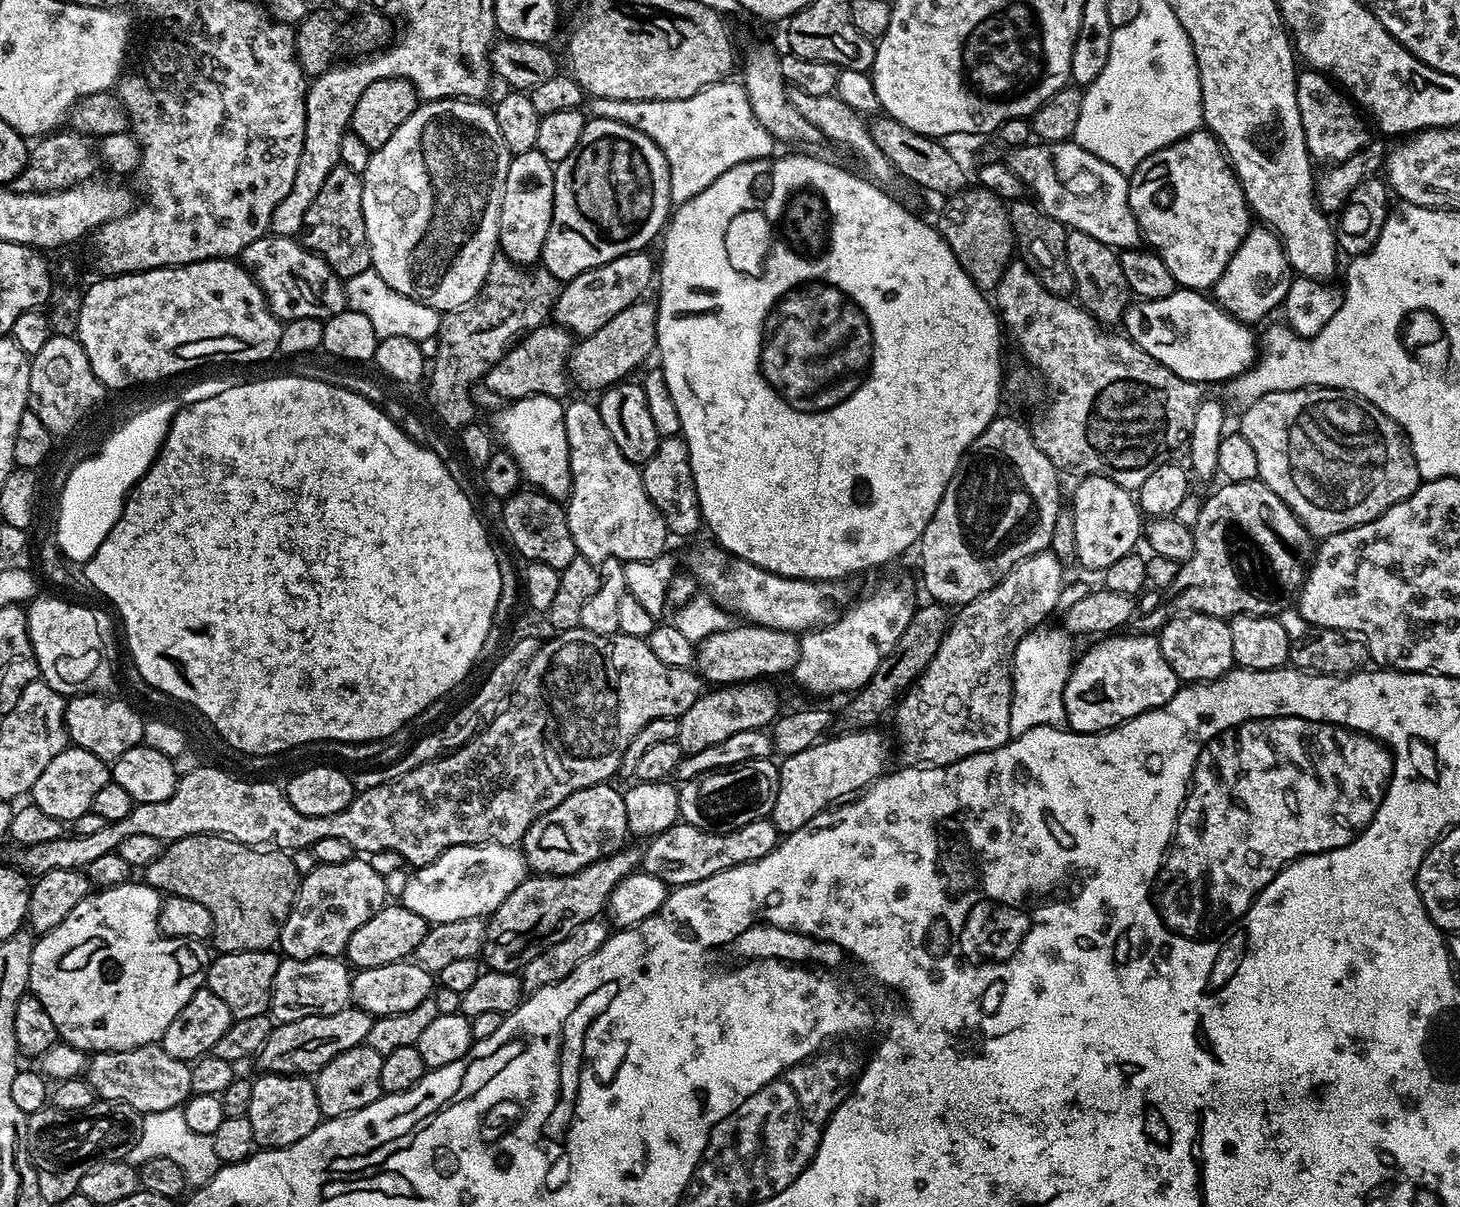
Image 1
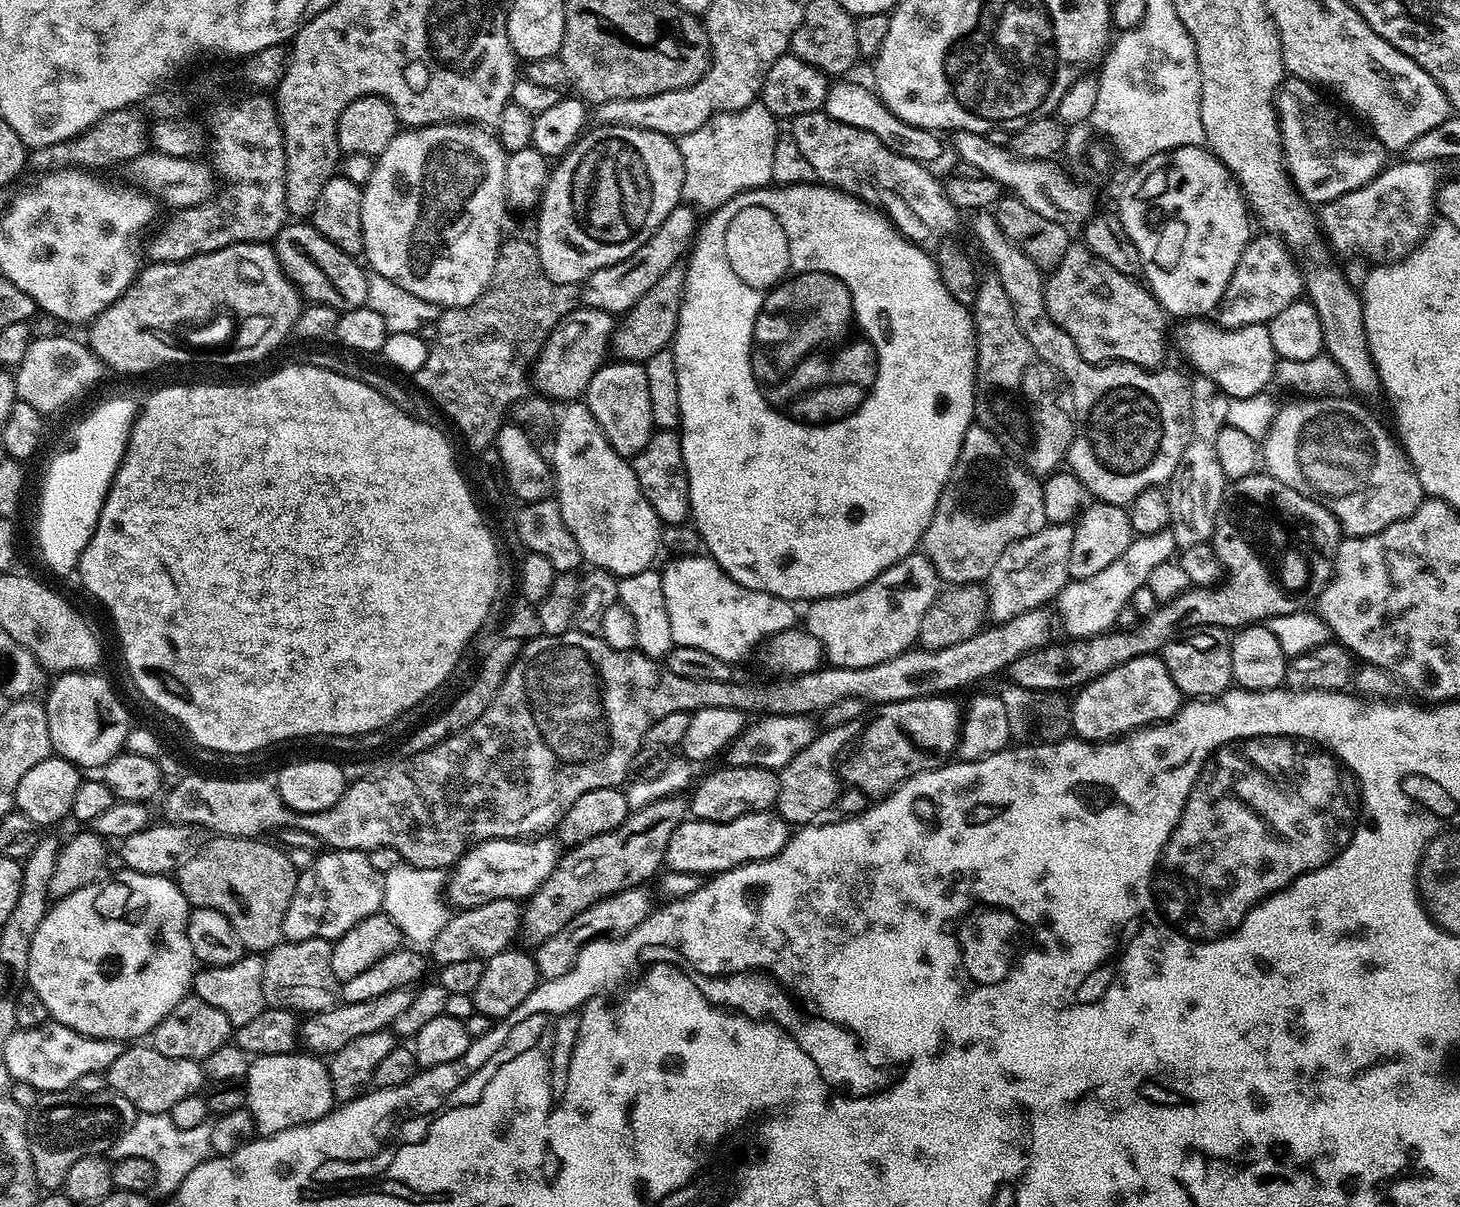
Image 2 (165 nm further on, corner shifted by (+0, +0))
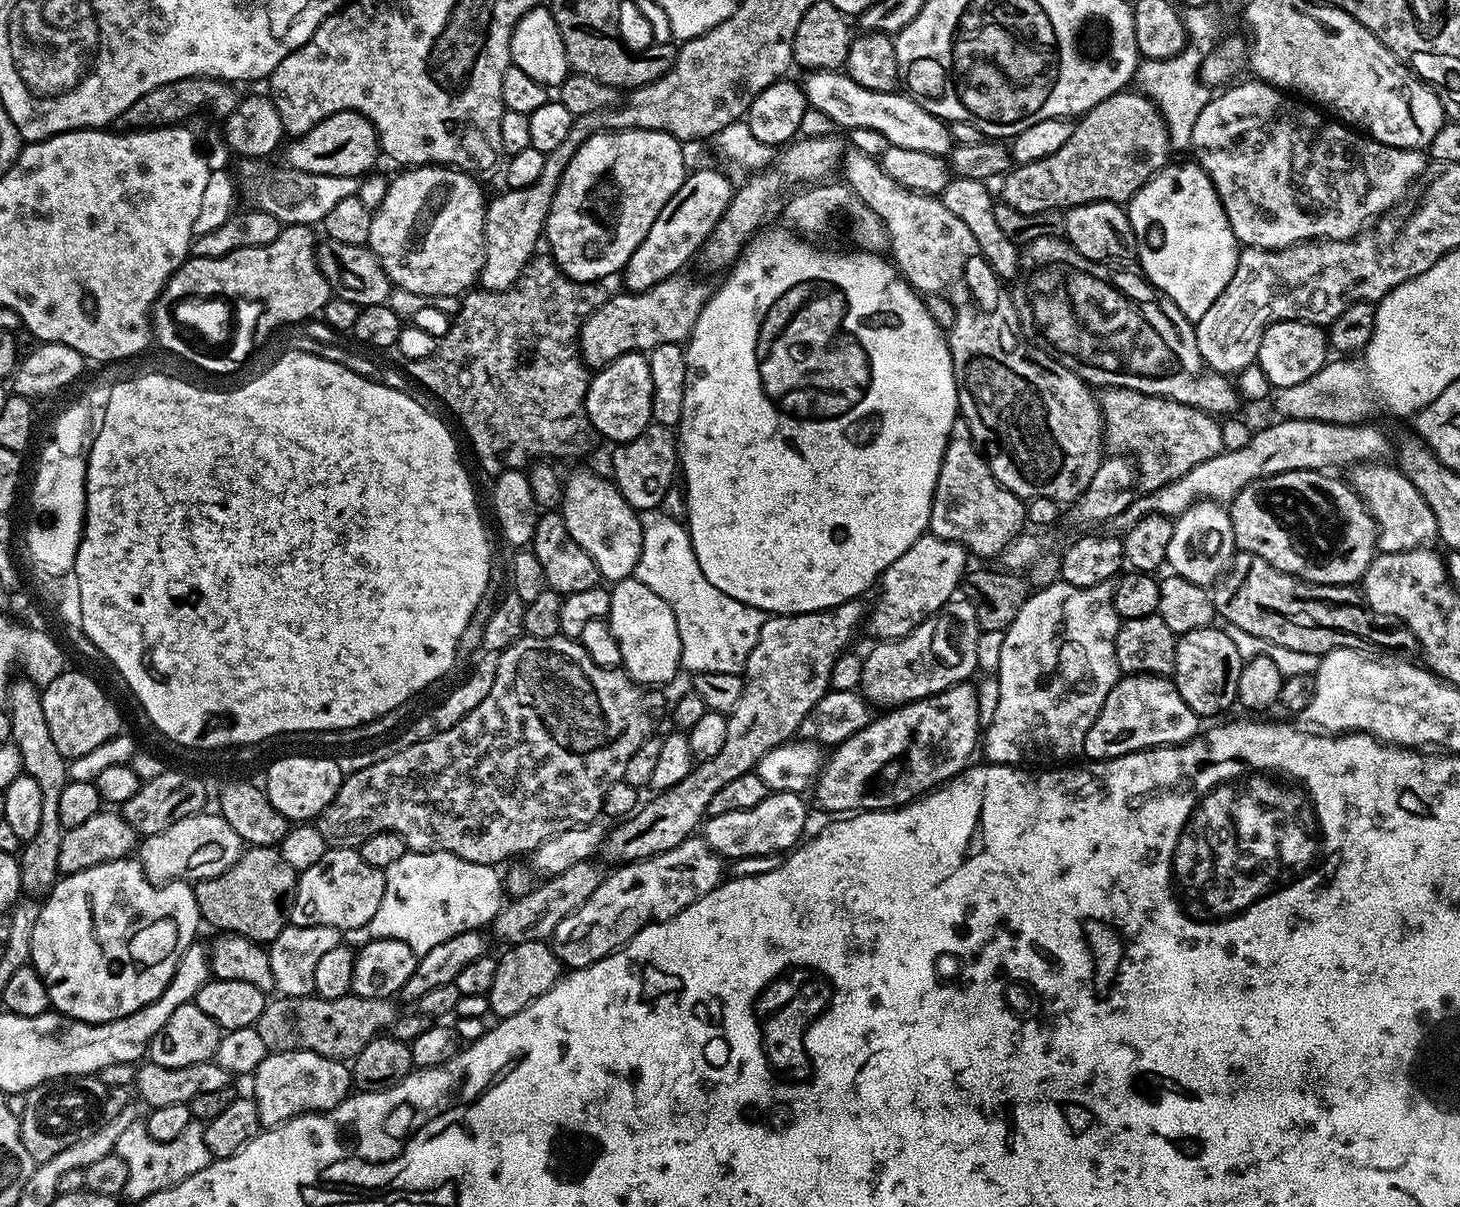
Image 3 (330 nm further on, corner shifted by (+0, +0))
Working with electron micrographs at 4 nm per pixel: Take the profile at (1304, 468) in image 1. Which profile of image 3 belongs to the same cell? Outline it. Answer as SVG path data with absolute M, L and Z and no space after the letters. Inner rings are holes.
M1365 462L1351 469L1350 483L1360 499L1368 507L1368 512L1376 520L1378 529L1378 548L1380 552L1401 552L1414 550L1433 543L1437 539L1434 510L1426 504L1426 498L1418 494L1418 490L1399 467L1387 468L1384 462Z

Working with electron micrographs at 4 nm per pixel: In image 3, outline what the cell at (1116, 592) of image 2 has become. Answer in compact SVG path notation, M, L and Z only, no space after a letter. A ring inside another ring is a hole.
M1063 582L1055 584L1046 584L1037 587L1029 595L1028 600L1018 610L1018 618L1010 622L1010 626L1004 629L1000 640L1000 657L996 664L1000 667L998 679L1000 689L998 690L998 707L994 710L994 718L991 724L983 725L982 728L982 752L984 748L983 759L990 764L1014 764L1017 766L1056 766L1061 762L1068 762L1071 756L1080 756L1084 750L1084 739L1094 726L1094 718L1098 718L1098 710L1102 710L1102 702L1106 702L1106 694L1120 679L1122 673L1118 662L1116 661L1116 639L1118 630L1121 626L1120 616L1114 610L1114 598L1112 597L1113 585L1111 583L1099 584L1098 586L1086 586L1085 588L1075 588Z

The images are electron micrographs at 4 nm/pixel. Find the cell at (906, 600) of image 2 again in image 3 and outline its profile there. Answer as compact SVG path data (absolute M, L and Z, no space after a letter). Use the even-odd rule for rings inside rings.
M925 534L894 562L878 581L881 588L880 597L876 605L871 605L870 615L866 620L866 628L876 635L877 641L897 640L910 630L914 630L926 618L930 618L935 612L939 612L949 600L957 595L956 587L960 580L965 579L969 571L970 553L958 542L943 540L931 534Z

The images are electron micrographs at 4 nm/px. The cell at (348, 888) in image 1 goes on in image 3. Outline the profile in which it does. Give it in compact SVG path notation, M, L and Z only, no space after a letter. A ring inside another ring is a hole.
M329 848L314 866L296 877L296 890L287 919L294 926L334 926L348 934L351 928L367 929L384 893L384 873L370 866L355 848Z

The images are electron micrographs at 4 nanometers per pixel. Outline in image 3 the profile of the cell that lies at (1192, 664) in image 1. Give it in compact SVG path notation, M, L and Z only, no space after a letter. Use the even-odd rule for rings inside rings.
M1209 626L1202 630L1190 630L1178 637L1174 654L1174 683L1182 702L1190 706L1201 718L1216 716L1237 703L1238 674L1242 674L1244 659L1238 654L1234 642L1230 642L1223 627Z

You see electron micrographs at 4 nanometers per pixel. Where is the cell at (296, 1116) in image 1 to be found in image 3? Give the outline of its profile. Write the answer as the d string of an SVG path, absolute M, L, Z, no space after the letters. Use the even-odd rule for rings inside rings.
M269 1052L252 1073L250 1083L252 1083L250 1096L256 1101L258 1118L265 1129L279 1128L290 1120L296 1120L299 1116L307 1116L314 1112L330 1112L353 1091L352 1070L345 1061L331 1060L313 1052Z

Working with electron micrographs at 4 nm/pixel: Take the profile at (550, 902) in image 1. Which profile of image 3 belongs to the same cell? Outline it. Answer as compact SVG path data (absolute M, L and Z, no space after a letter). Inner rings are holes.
M857 598L848 600L845 604L839 604L836 608L827 608L821 612L807 612L806 614L794 614L793 616L769 615L762 626L762 634L750 650L750 658L744 667L744 689L742 698L738 698L738 706L734 706L732 712L727 713L728 725L726 726L726 743L722 750L714 754L714 758L701 760L693 767L692 772L678 786L670 786L665 792L657 792L651 798L648 805L637 807L631 816L621 819L616 829L609 831L600 846L599 855L609 865L623 866L634 860L645 860L651 856L662 854L666 850L674 850L682 841L689 839L692 832L701 827L702 821L708 816L710 798L722 790L722 786L734 782L734 778L742 778L742 774L753 771L756 764L770 750L774 750L780 744L789 743L799 733L802 726L802 718L818 706L818 702L830 691L832 683L832 671L834 662L838 662L840 655L849 647L852 635L856 627L863 625L866 620L865 601Z

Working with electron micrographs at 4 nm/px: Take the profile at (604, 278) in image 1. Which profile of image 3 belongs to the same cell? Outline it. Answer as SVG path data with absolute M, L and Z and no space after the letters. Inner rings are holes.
M700 168L697 172L689 171L684 177L682 186L662 206L654 226L646 234L646 238L630 254L626 266L622 270L623 287L629 292L644 292L658 282L669 280L677 275L688 259L695 257L706 242L710 230L718 226L718 218L730 206L734 184L731 184L716 168Z

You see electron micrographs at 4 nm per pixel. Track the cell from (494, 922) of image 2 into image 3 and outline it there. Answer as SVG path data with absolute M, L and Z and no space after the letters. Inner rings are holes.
M592 858L578 862L570 866L570 870L562 870L562 874L547 877L537 883L524 896L509 899L494 921L494 929L505 940L505 945L548 940L554 934L558 922L574 914L574 910L578 910L578 906L582 906L582 902L586 902L586 898L590 898L598 886L602 886L606 868L603 863L600 865L595 862Z

